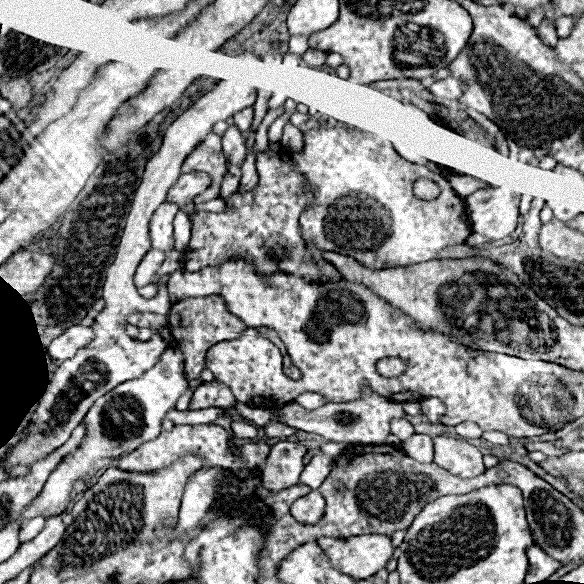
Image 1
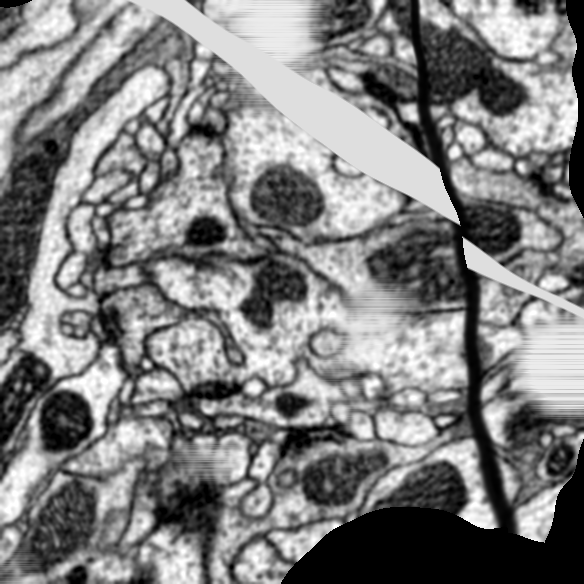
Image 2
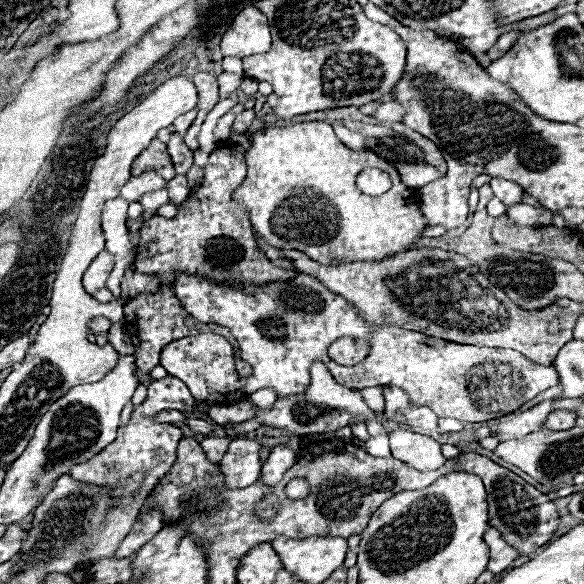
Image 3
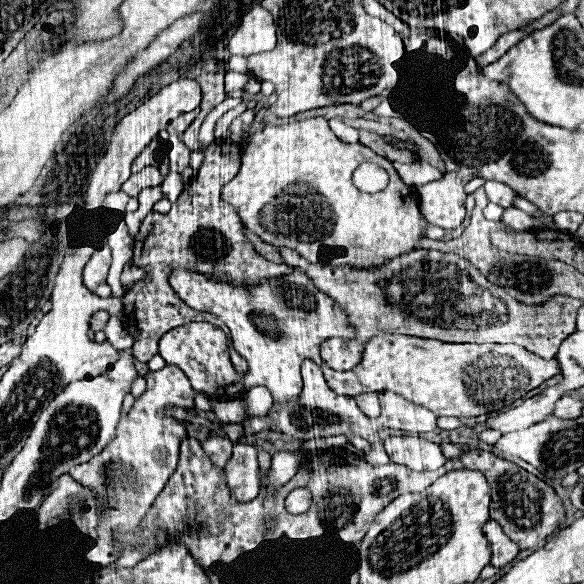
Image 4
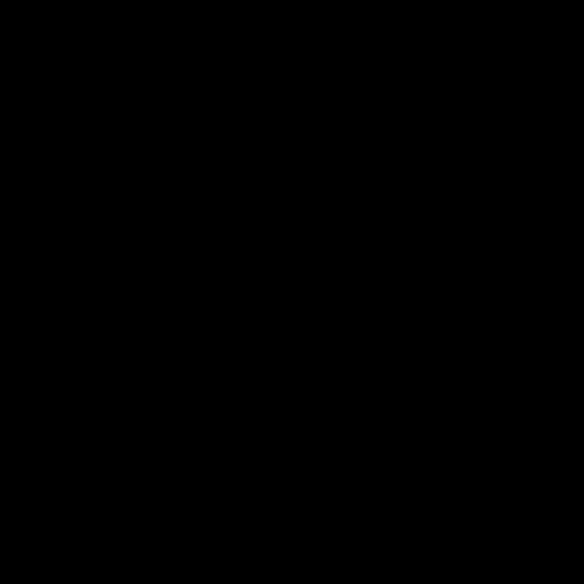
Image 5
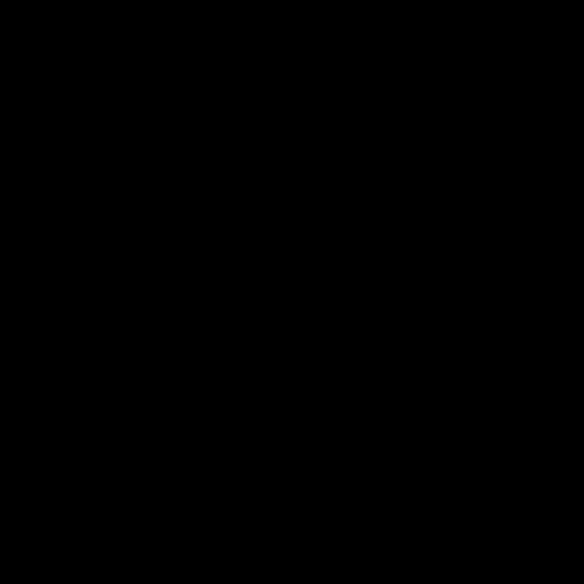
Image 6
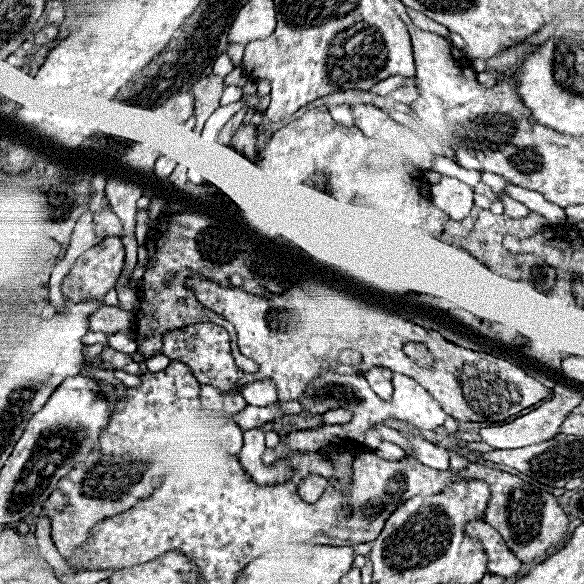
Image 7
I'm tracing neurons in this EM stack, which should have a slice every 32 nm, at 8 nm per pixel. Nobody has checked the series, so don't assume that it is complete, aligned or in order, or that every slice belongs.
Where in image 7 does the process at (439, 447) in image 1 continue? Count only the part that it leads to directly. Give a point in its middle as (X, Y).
(434, 457)

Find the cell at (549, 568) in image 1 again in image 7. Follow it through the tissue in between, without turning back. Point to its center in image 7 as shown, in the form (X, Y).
(499, 560)

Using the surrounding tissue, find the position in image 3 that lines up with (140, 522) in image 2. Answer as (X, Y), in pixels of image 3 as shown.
(145, 524)

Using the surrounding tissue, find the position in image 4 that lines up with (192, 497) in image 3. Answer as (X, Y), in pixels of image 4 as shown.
(196, 512)

